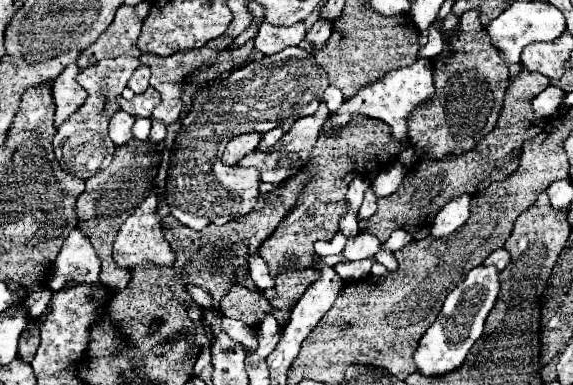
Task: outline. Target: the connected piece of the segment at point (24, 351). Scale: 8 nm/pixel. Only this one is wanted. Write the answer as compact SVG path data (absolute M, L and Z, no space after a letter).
M49 307L43 311L41 317L31 317L31 315L27 317L27 327L25 327L23 335L19 337L19 357L25 363L31 363L35 357L35 351L39 347L39 327L45 321L47 311L49 311Z

